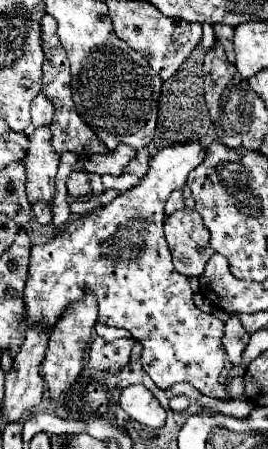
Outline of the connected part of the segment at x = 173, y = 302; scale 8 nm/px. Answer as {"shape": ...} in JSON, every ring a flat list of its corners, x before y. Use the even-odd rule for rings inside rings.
{"shape":[[197,139,185,145,171,145,161,149,149,161,149,171,133,189,121,193,109,205,103,205,101,209,69,223,49,243,35,245,31,249,29,281,25,285,27,327,33,325,33,321,45,321,51,329,65,307,71,301,81,299,83,293,89,289,99,301,99,321,111,327,125,327,131,337,143,345,143,371,155,381,159,389,169,389,175,383,187,381,207,397,245,399,243,377,236,377,227,386,217,381,225,363,225,351,221,345,223,321,195,307,191,285,185,275,175,271,163,237,163,205,169,199,171,191,185,185,187,175,195,169,195,165,203,161,203,157,205,147]]}

